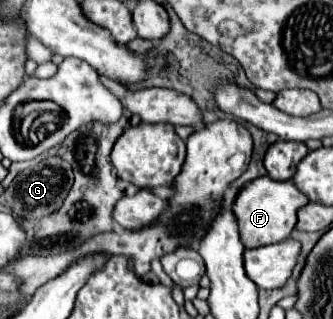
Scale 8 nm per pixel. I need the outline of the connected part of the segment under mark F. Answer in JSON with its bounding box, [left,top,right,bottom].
[233,177,309,249]

